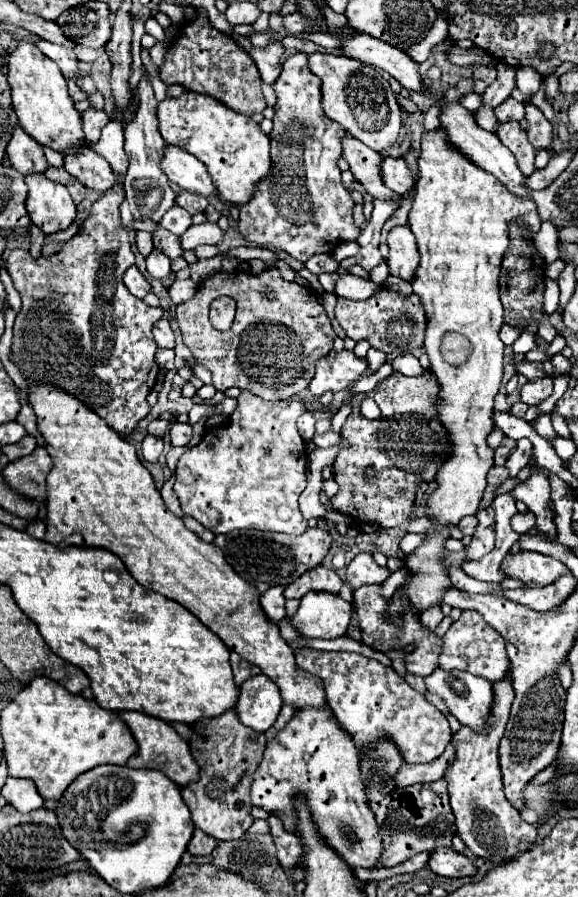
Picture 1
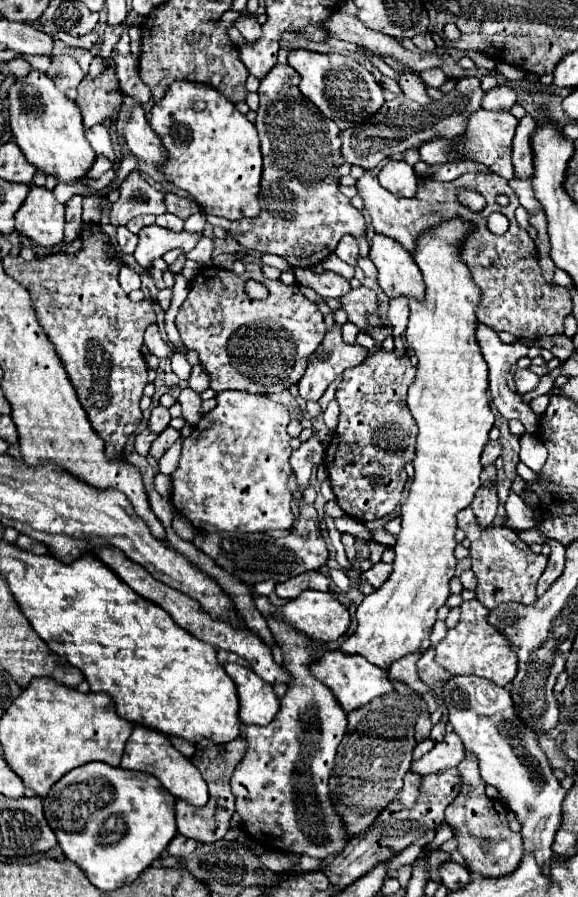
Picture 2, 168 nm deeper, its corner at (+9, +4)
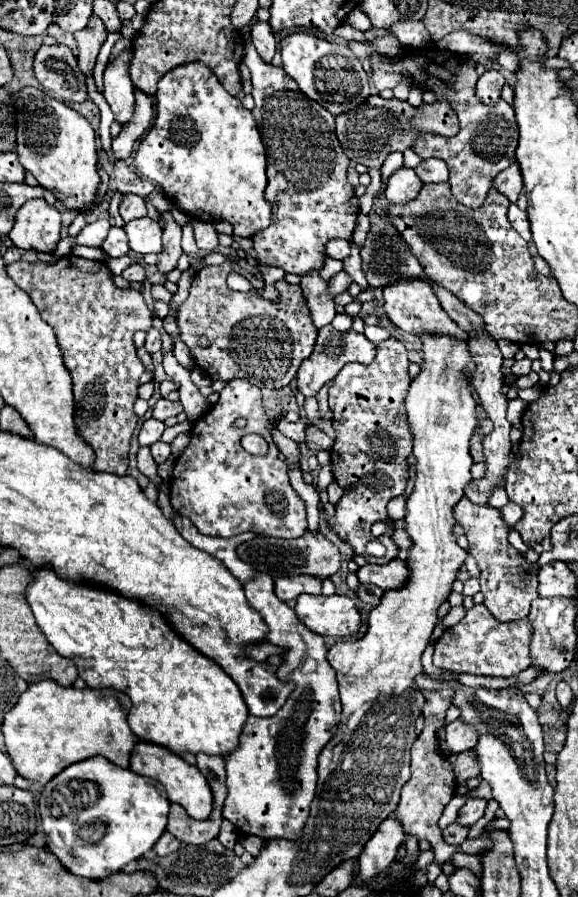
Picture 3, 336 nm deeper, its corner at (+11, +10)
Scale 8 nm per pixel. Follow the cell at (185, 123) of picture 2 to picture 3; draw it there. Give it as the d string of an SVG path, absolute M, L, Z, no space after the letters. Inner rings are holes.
M186 63L168 71L156 91L156 115L148 133L140 139L134 157L136 171L156 181L172 203L180 205L192 219L216 223L220 219L232 223L234 235L252 237L270 225L270 205L264 199L266 189L266 151L256 121L242 103L228 95L216 75L202 63Z

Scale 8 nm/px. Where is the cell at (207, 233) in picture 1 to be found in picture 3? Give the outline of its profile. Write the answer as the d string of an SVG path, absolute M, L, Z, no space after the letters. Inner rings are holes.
M142 217L134 219L124 225L128 239L130 239L130 249L146 255L146 253L160 253L162 249L162 229L156 219Z

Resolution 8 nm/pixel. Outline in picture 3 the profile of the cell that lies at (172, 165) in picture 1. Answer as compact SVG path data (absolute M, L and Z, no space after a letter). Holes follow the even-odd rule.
M124 51L118 59L114 59L112 63L106 65L104 71L104 91L102 95L106 97L114 119L120 125L130 123L130 119L134 117L134 109L136 109L136 97L134 97L134 85L128 77L128 65L130 65L130 51Z

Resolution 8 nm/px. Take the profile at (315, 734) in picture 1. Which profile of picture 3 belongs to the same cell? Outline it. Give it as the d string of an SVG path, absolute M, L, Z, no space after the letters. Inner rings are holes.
M258 573L252 581L244 583L244 591L250 607L256 609L268 625L266 639L284 649L276 675L280 681L294 683L294 691L276 715L268 719L248 717L238 747L226 757L228 797L222 815L232 821L242 835L258 835L264 841L298 841L316 795L318 755L332 735L336 735L342 705L336 671L326 659L324 639L298 621L296 613L274 595L272 585L272 577Z

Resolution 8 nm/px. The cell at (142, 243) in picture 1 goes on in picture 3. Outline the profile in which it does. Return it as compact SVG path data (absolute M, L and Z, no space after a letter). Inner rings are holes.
M110 227L106 241L102 243L102 249L110 255L110 257L122 257L130 251L128 245L128 235L124 233L122 227Z

